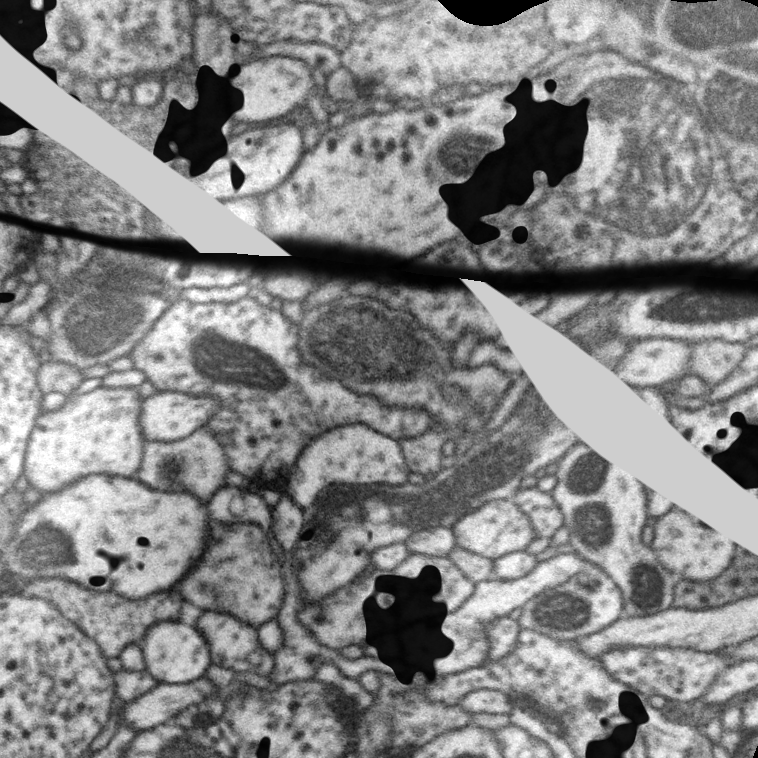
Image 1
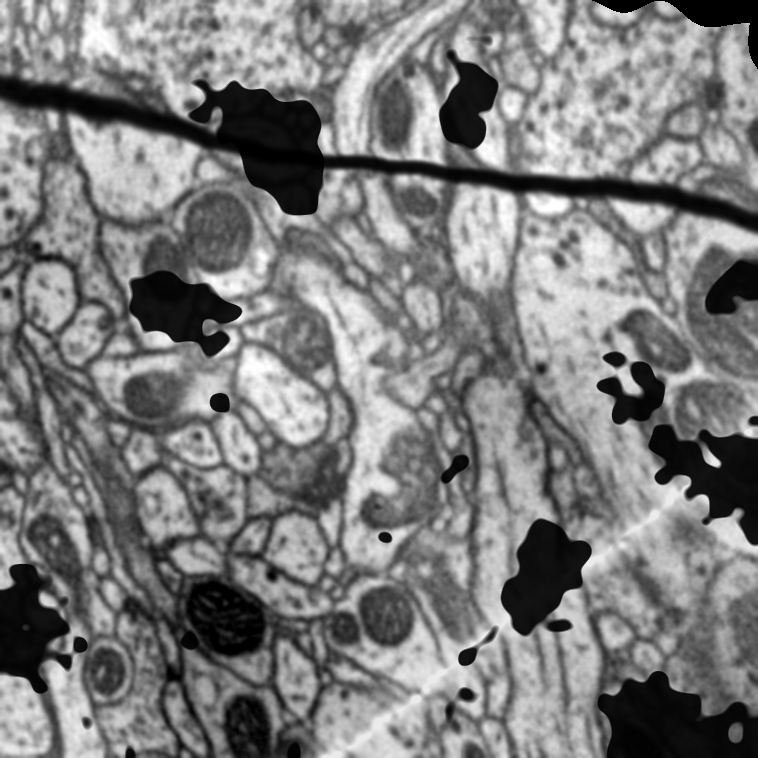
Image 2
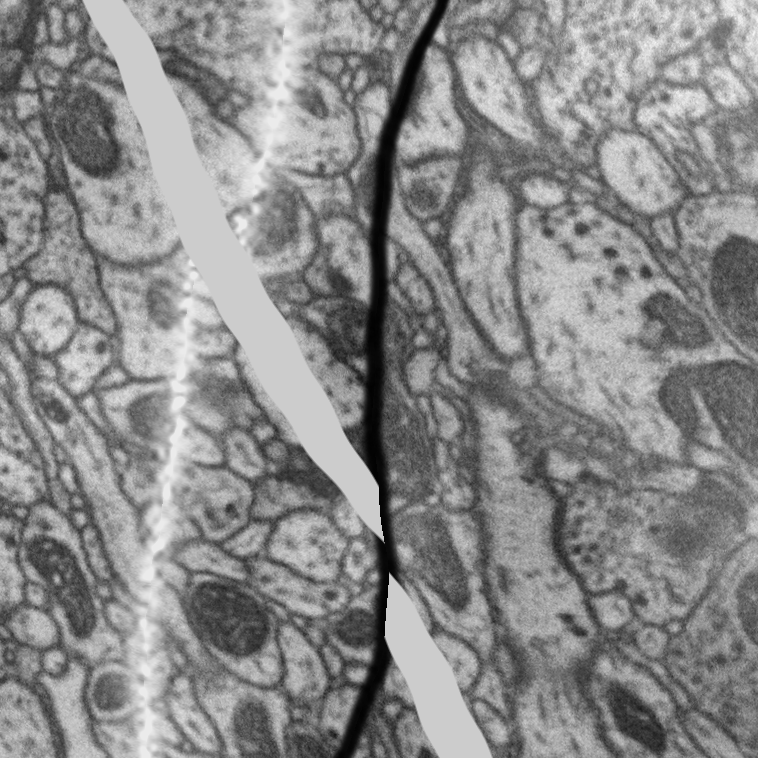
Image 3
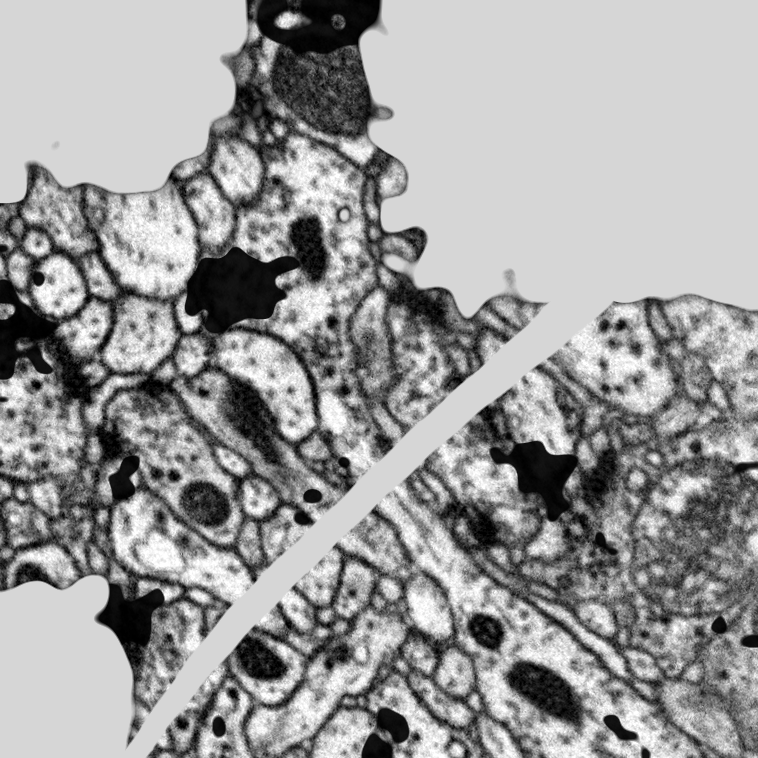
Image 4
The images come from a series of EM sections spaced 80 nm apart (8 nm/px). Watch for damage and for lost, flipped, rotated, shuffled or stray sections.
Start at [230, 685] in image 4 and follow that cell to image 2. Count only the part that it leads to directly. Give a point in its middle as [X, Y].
[179, 716]

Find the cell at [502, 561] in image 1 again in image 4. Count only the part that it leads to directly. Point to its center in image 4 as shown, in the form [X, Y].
[302, 616]

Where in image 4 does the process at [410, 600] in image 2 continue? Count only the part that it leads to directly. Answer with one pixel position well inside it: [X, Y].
[346, 665]

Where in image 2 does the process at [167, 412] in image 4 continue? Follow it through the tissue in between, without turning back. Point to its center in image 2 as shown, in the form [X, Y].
[220, 497]

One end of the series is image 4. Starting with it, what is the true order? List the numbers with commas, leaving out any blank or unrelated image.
4, 1, 3, 2

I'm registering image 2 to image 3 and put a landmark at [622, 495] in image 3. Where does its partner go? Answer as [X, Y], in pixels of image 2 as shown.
[604, 517]

